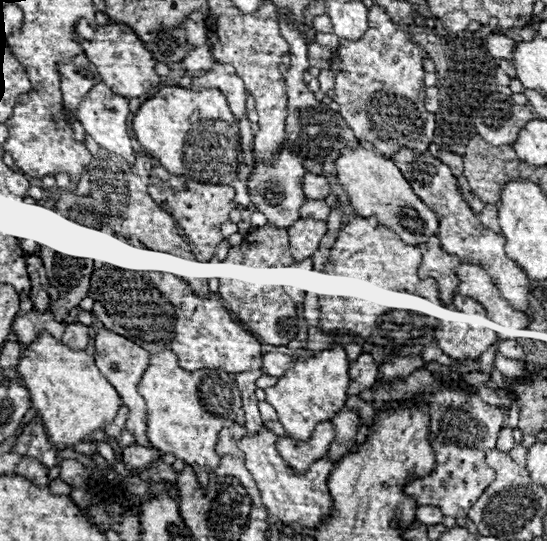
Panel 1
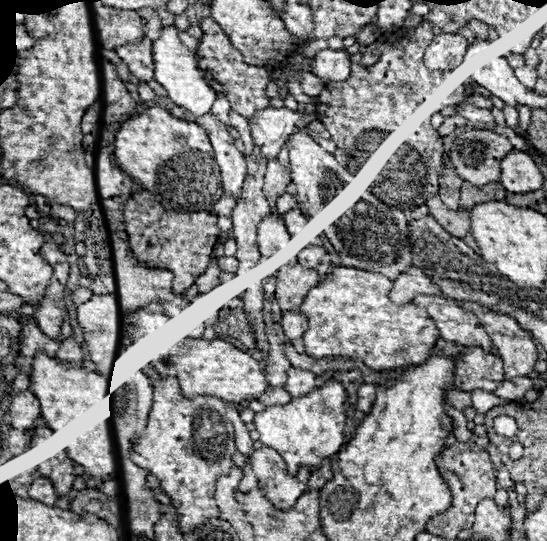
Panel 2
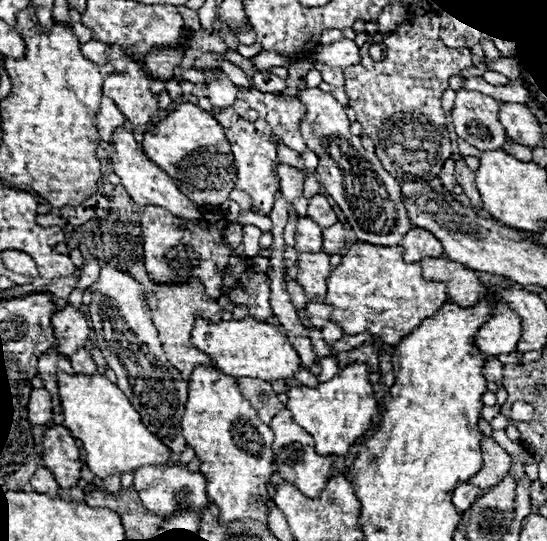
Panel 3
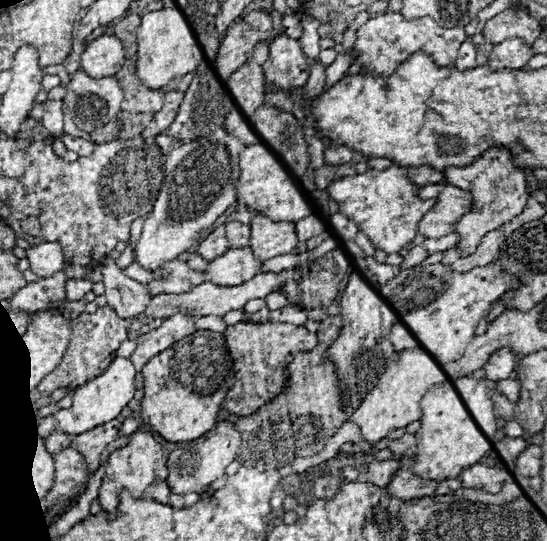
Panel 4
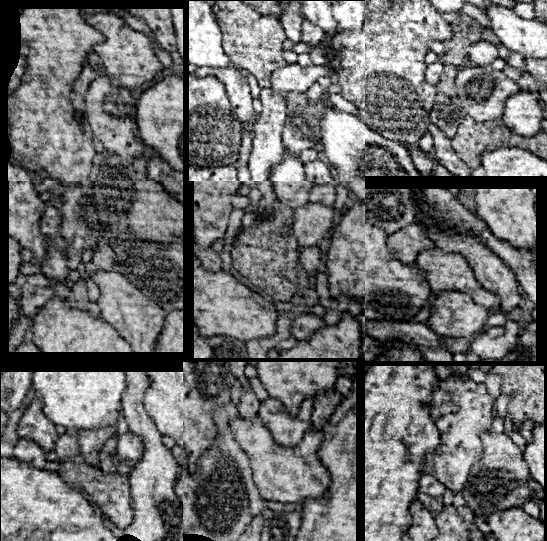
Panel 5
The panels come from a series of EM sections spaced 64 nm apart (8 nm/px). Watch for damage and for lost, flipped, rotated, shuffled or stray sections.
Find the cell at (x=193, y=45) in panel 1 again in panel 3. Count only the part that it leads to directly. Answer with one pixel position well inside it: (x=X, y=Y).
(x=222, y=92)

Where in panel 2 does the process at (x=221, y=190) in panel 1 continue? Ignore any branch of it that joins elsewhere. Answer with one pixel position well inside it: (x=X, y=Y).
(x=182, y=243)

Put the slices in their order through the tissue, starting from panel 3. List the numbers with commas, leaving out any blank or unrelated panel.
3, 2, 4, 5, 1

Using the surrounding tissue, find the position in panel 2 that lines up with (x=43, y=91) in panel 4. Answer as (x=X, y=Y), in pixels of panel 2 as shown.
(x=506, y=111)

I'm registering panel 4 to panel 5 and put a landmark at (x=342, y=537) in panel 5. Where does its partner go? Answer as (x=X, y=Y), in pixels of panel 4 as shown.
(x=541, y=122)

